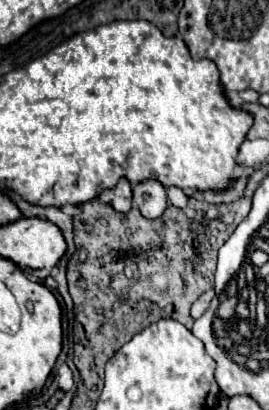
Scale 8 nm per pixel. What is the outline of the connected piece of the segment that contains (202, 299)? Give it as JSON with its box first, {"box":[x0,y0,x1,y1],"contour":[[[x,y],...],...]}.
{"box":[190,289,216,319],"contour":[[[210,289],[210,291],[206,291],[204,295],[200,295],[200,297],[194,301],[194,305],[192,305],[192,309],[190,309],[190,317],[192,317],[192,319],[198,319],[198,317],[208,309],[208,305],[210,305],[210,301],[212,301],[212,295],[216,295],[216,293]]]}

